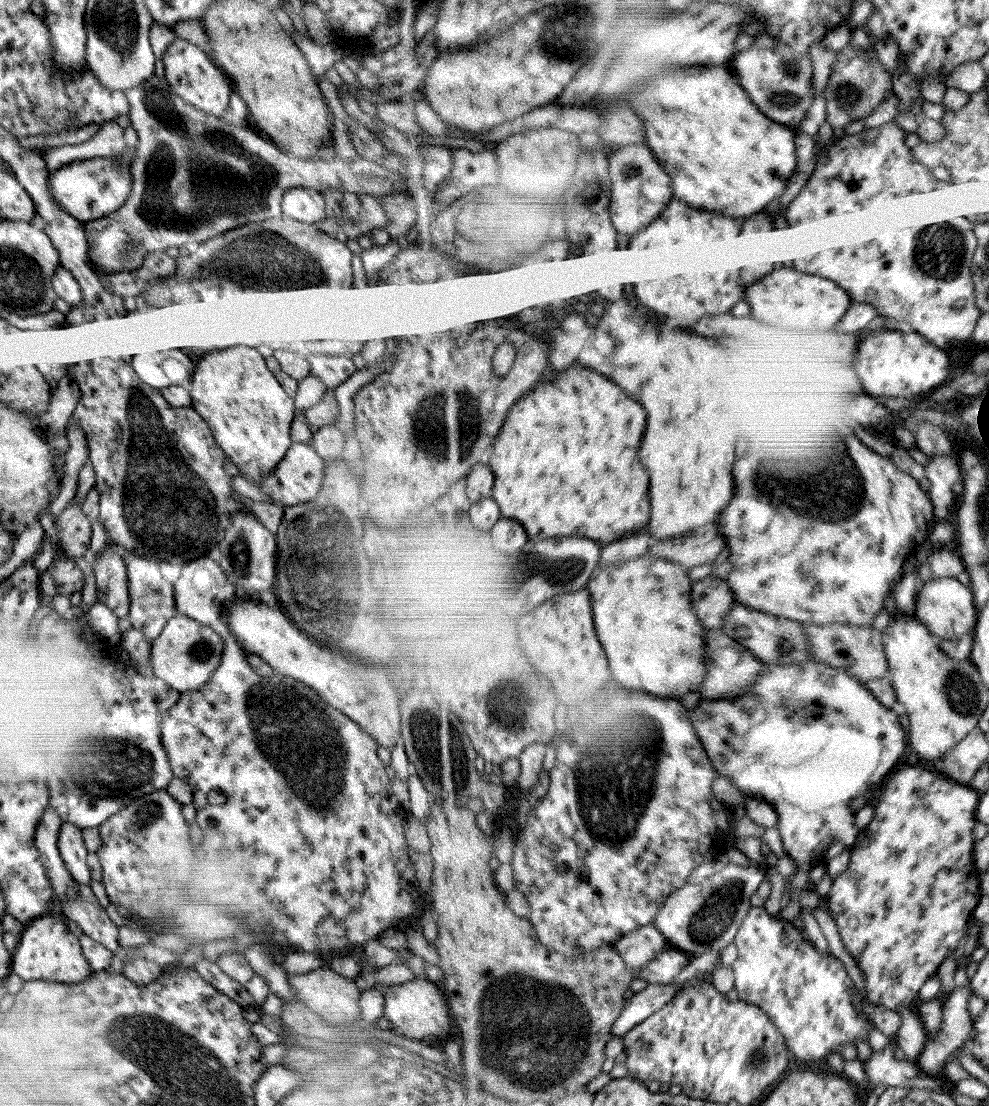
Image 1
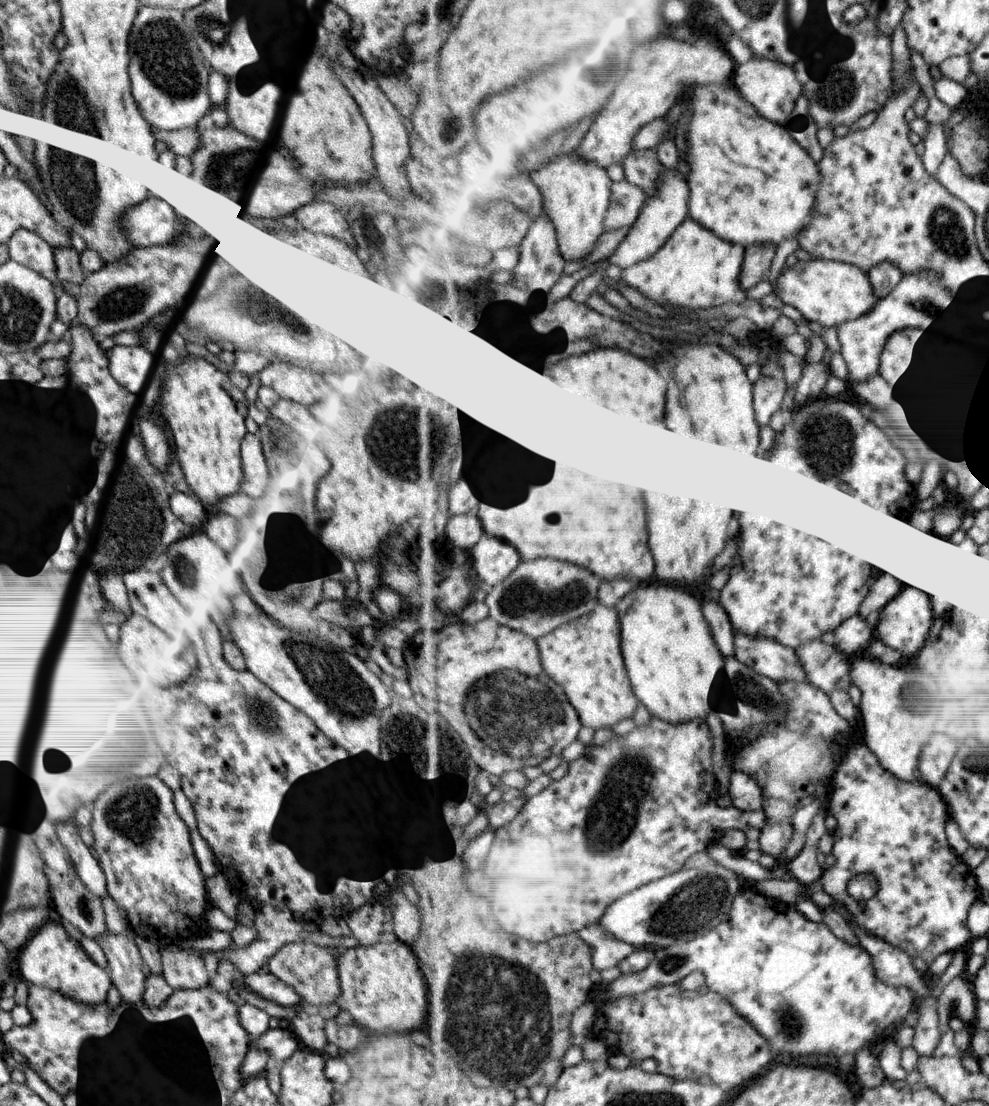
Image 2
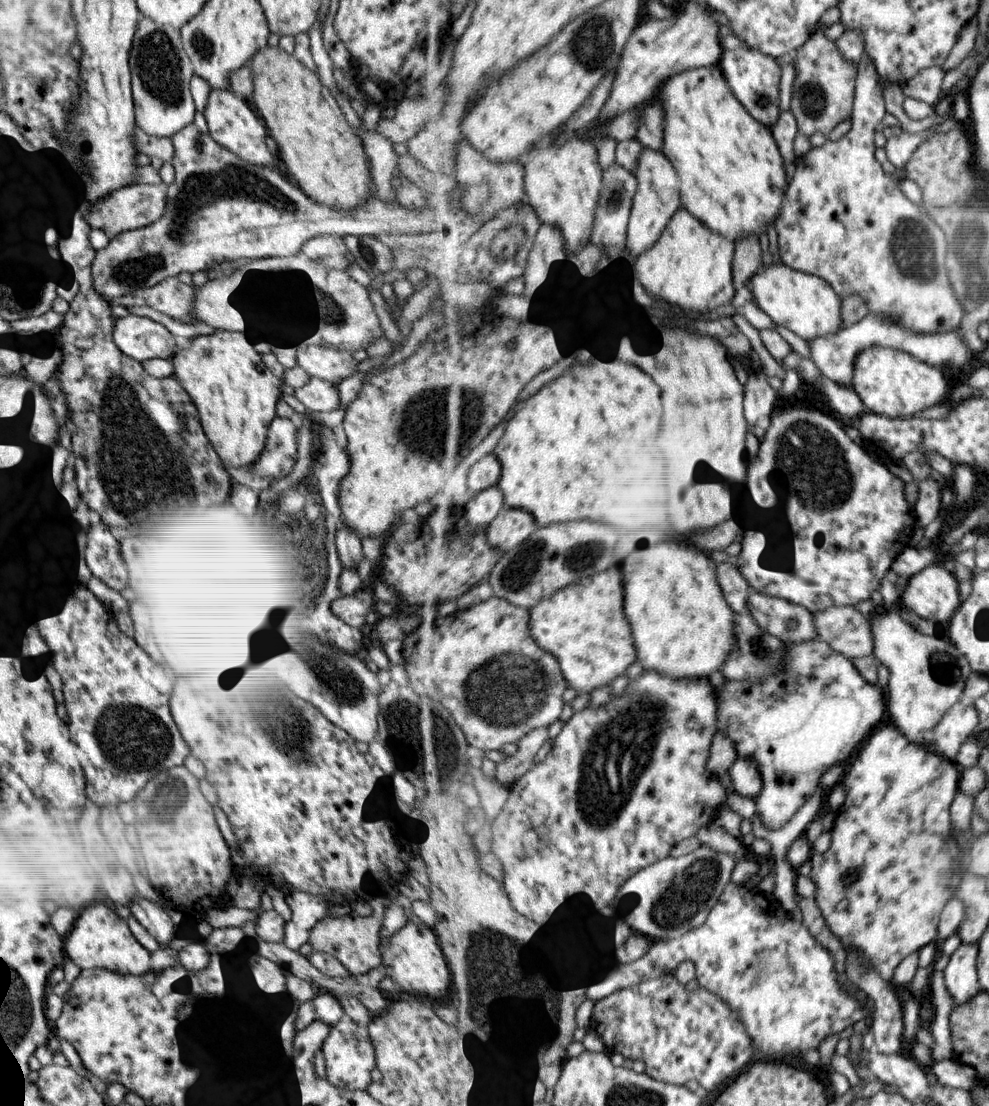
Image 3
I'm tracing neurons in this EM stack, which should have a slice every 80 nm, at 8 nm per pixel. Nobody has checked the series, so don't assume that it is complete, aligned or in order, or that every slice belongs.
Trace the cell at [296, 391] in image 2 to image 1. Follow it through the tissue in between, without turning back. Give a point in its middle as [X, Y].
[329, 372]

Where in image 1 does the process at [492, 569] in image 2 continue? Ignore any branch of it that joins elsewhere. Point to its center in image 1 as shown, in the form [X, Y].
[511, 537]

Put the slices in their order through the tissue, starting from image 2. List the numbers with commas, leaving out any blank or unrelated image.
2, 3, 1

